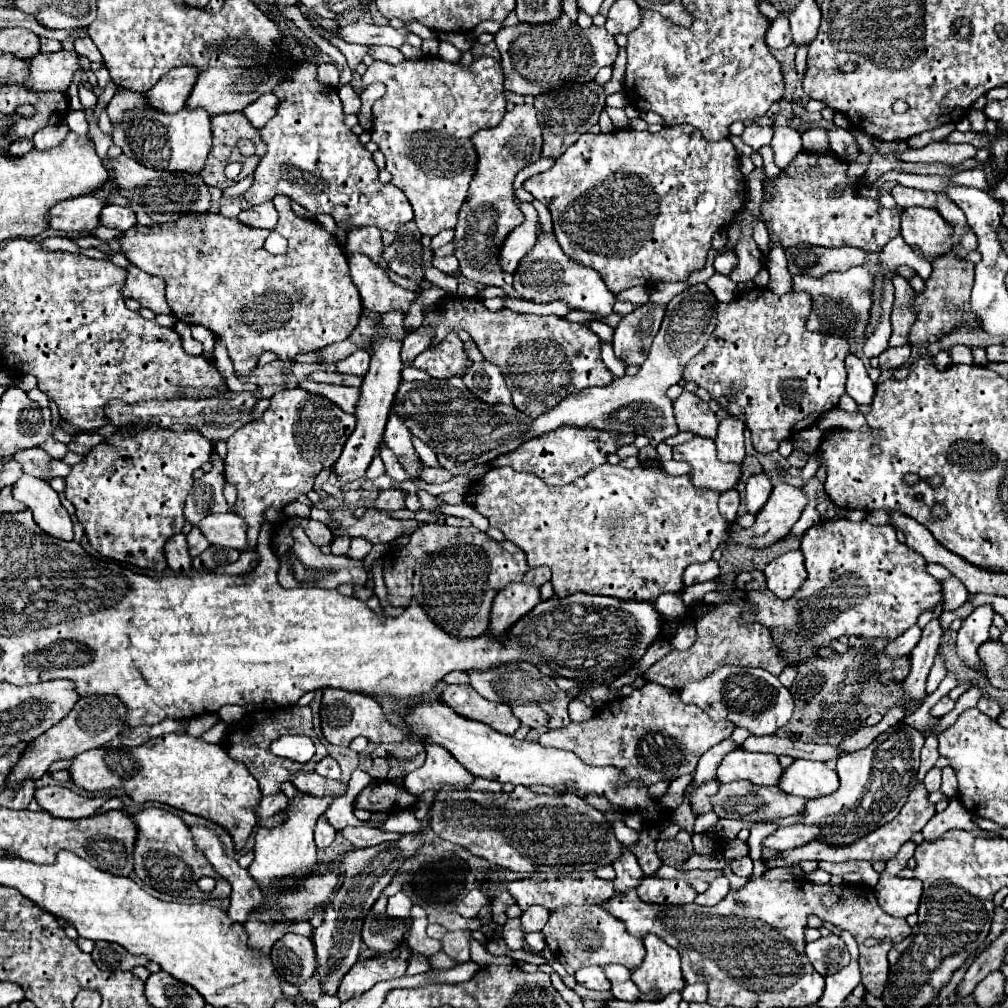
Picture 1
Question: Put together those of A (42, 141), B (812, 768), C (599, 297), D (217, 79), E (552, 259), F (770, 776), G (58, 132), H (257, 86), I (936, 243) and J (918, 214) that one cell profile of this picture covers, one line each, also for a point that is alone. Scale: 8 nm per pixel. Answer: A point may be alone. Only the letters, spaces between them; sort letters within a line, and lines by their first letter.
A G
B
C E
D H
F
I J

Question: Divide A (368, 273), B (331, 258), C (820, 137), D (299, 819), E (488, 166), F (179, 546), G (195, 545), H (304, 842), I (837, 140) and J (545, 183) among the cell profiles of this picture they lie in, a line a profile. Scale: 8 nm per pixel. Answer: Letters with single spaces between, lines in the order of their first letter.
A
B
C
D H
E
F
G
I
J

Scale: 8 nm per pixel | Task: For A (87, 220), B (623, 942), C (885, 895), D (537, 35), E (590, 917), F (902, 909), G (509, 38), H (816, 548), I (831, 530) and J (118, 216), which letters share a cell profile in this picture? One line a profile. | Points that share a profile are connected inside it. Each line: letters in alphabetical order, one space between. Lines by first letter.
A
B E
C F
D G
H I
J

